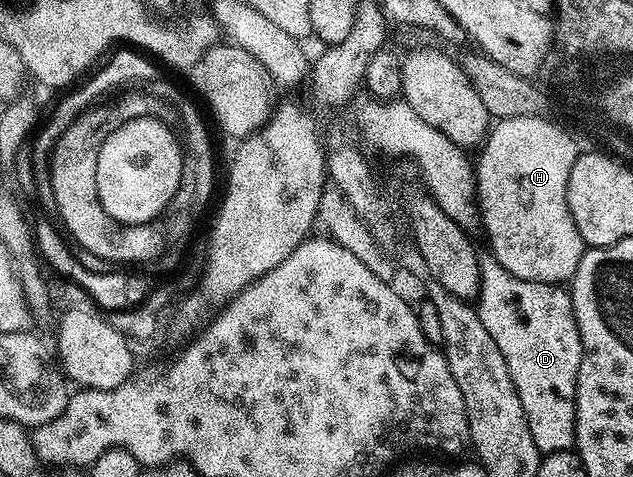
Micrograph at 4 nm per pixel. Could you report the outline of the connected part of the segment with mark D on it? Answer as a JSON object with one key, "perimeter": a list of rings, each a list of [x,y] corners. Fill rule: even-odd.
{"perimeter":[[[484,254],[480,256],[478,313],[487,333],[494,338],[506,360],[538,450],[542,454],[569,451],[576,443],[576,383],[584,353],[572,309],[571,291],[558,284],[526,282],[522,278],[514,278],[514,274],[507,272],[491,254]]]}

